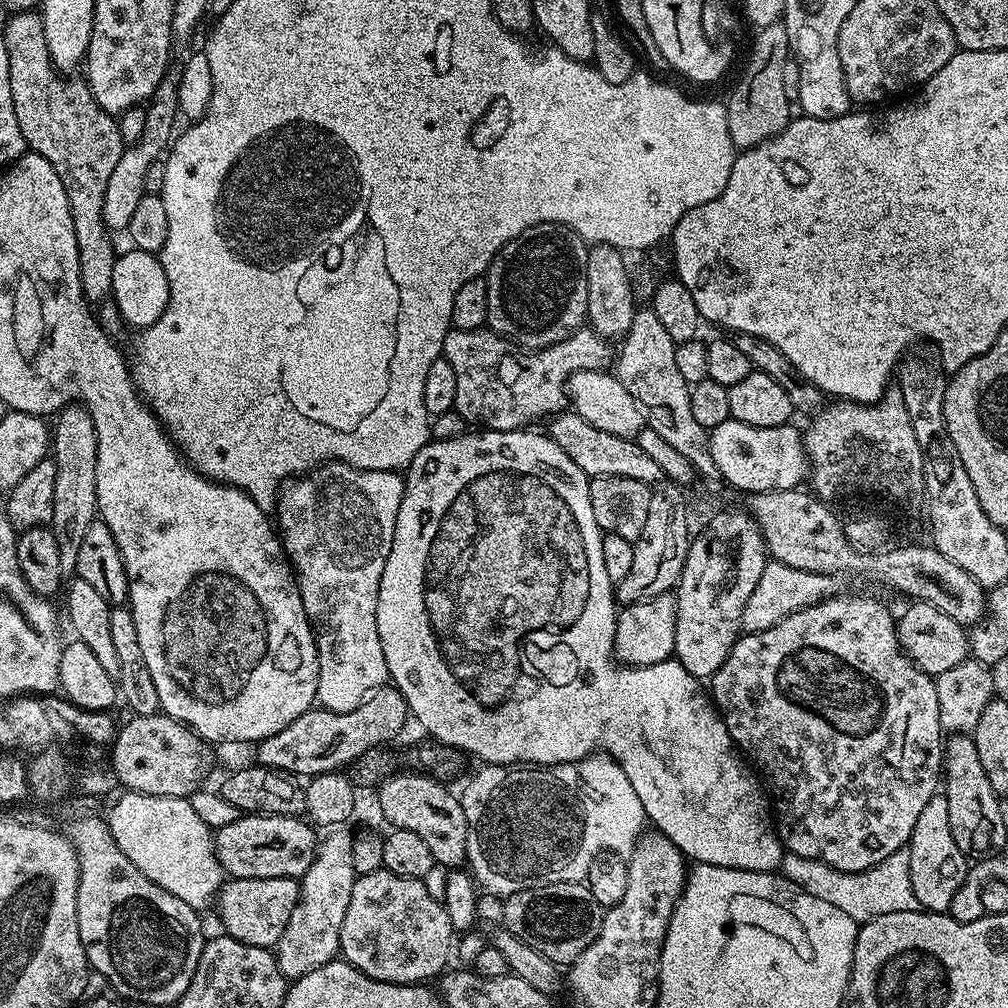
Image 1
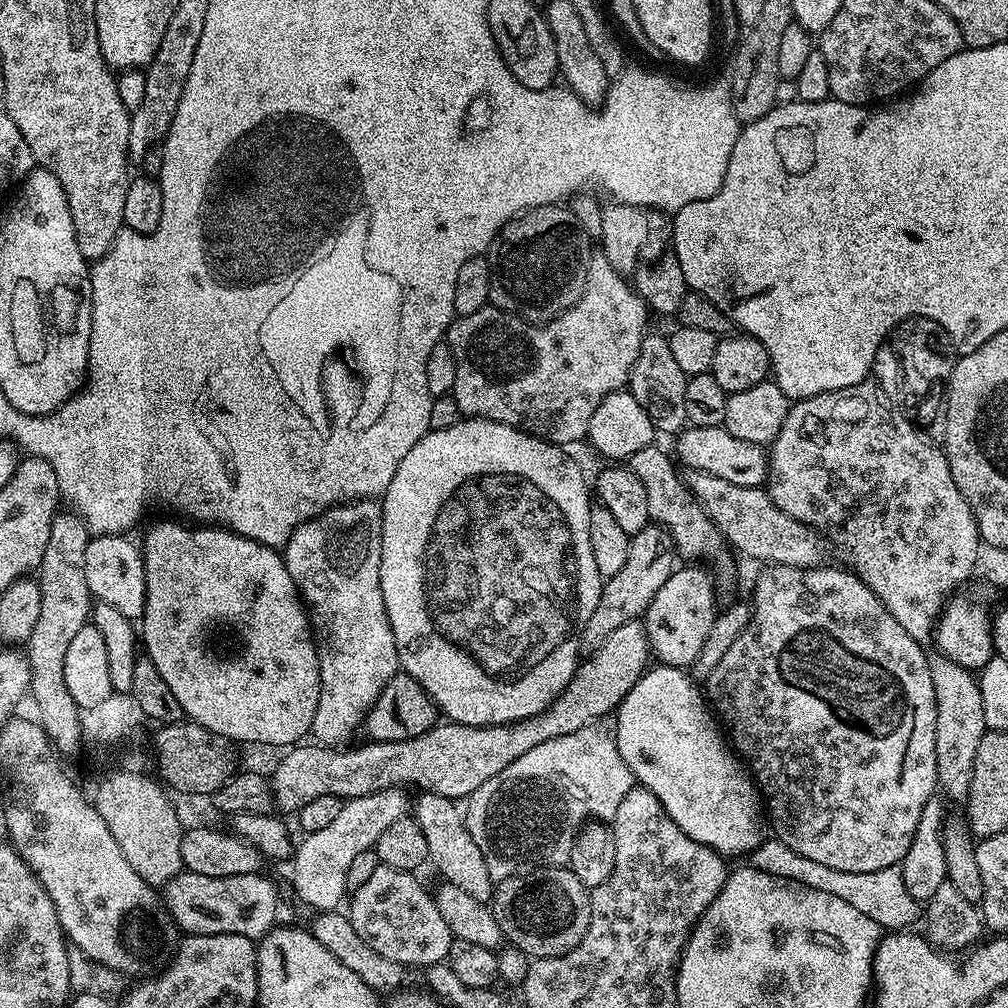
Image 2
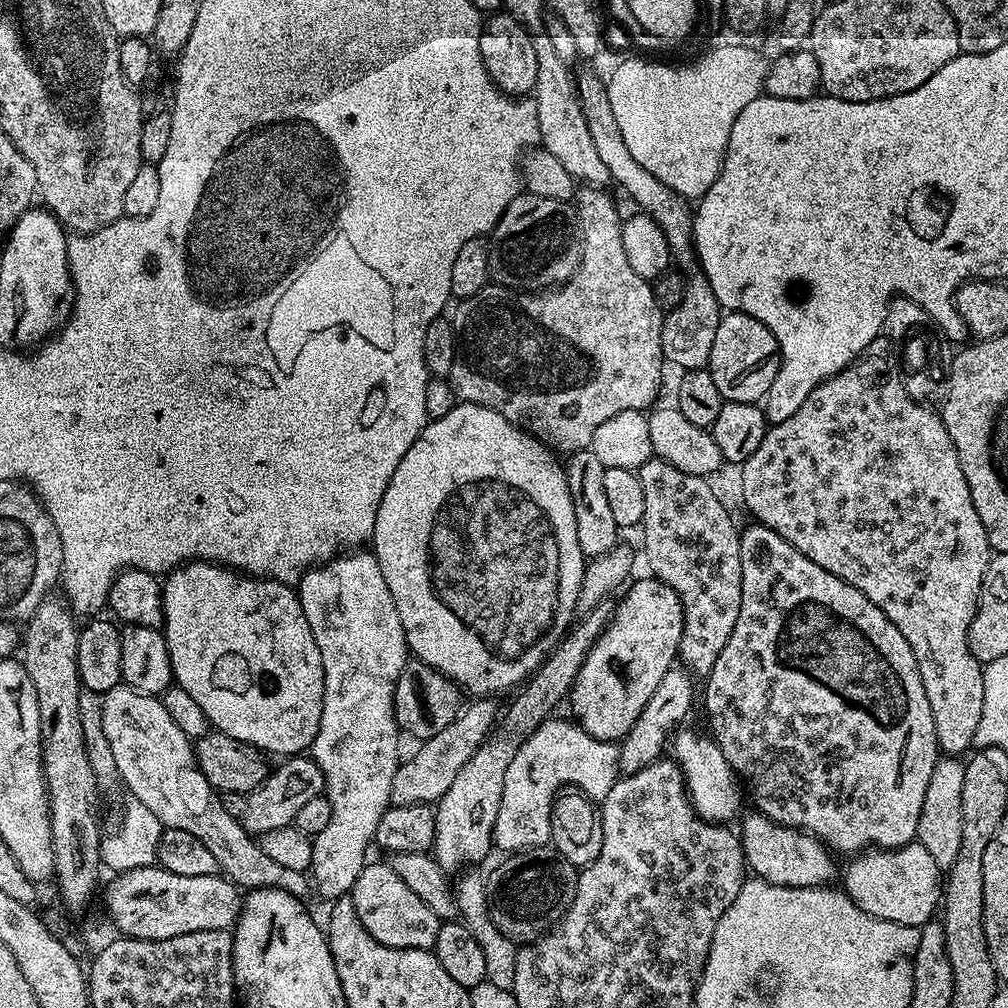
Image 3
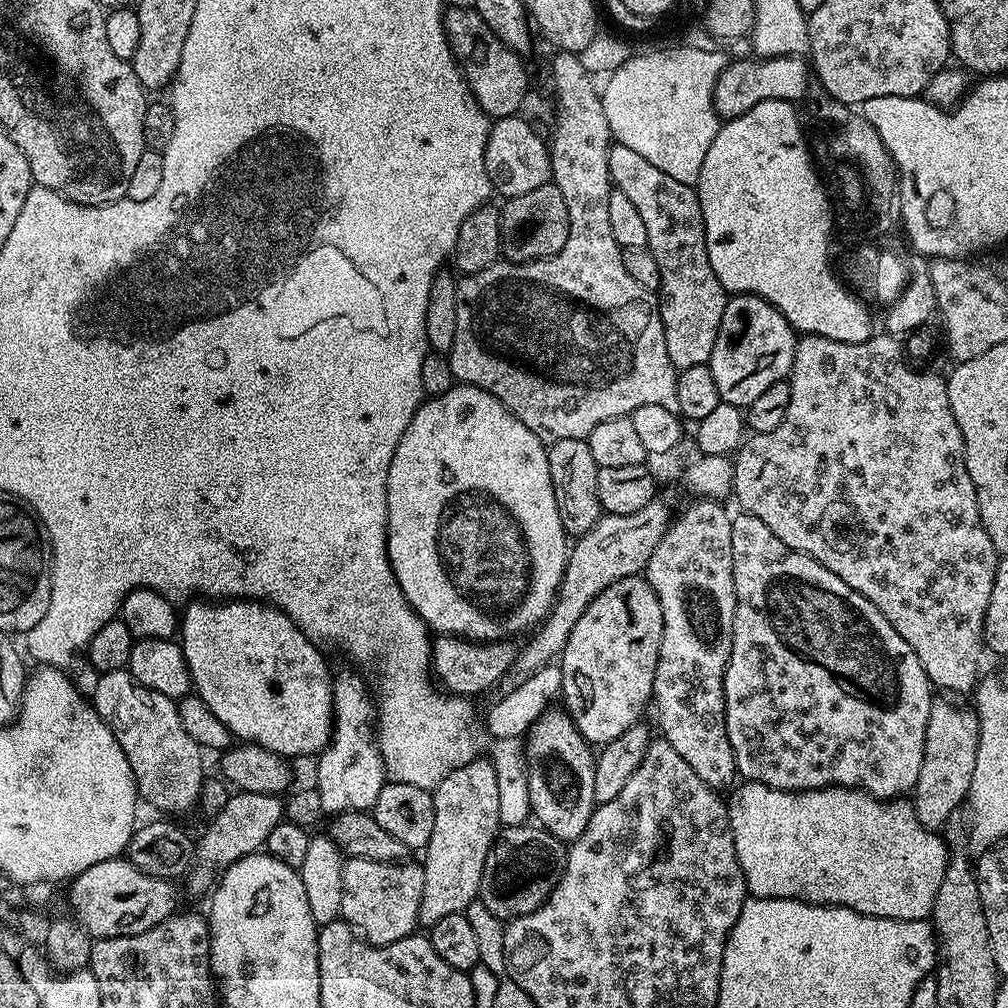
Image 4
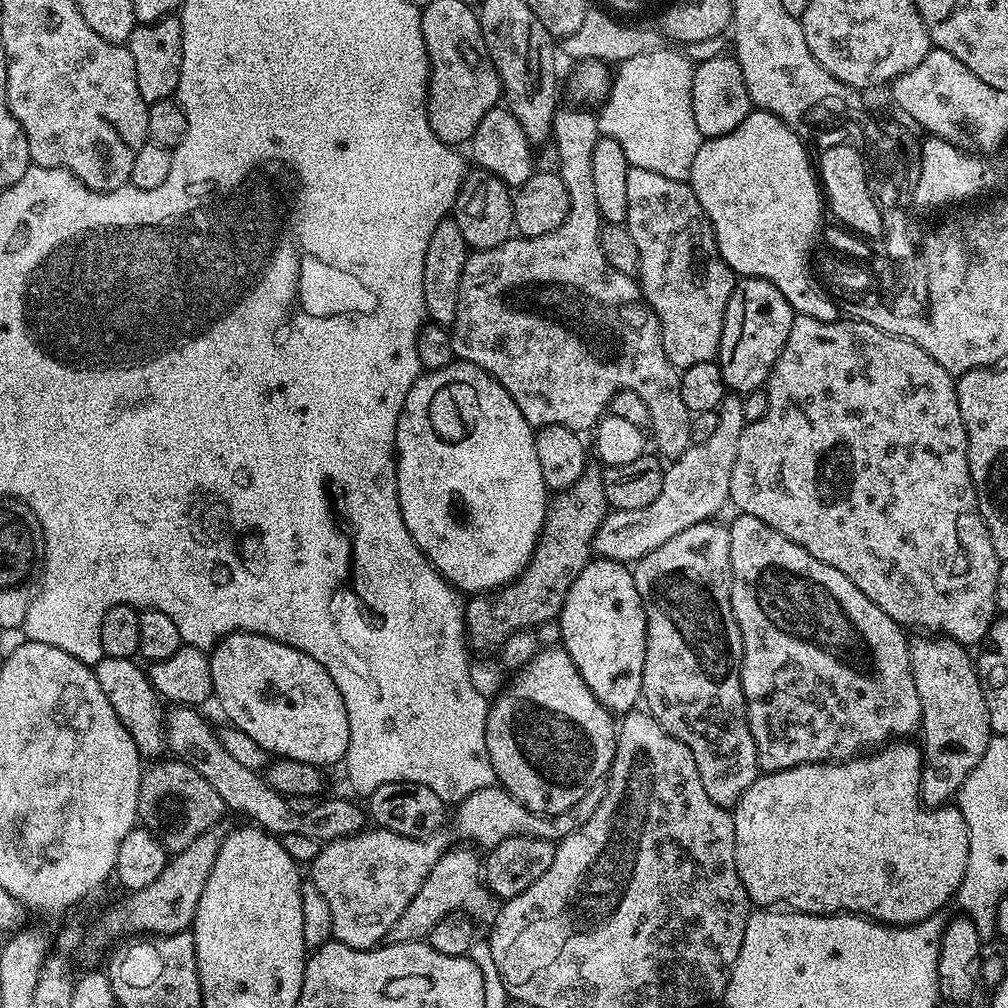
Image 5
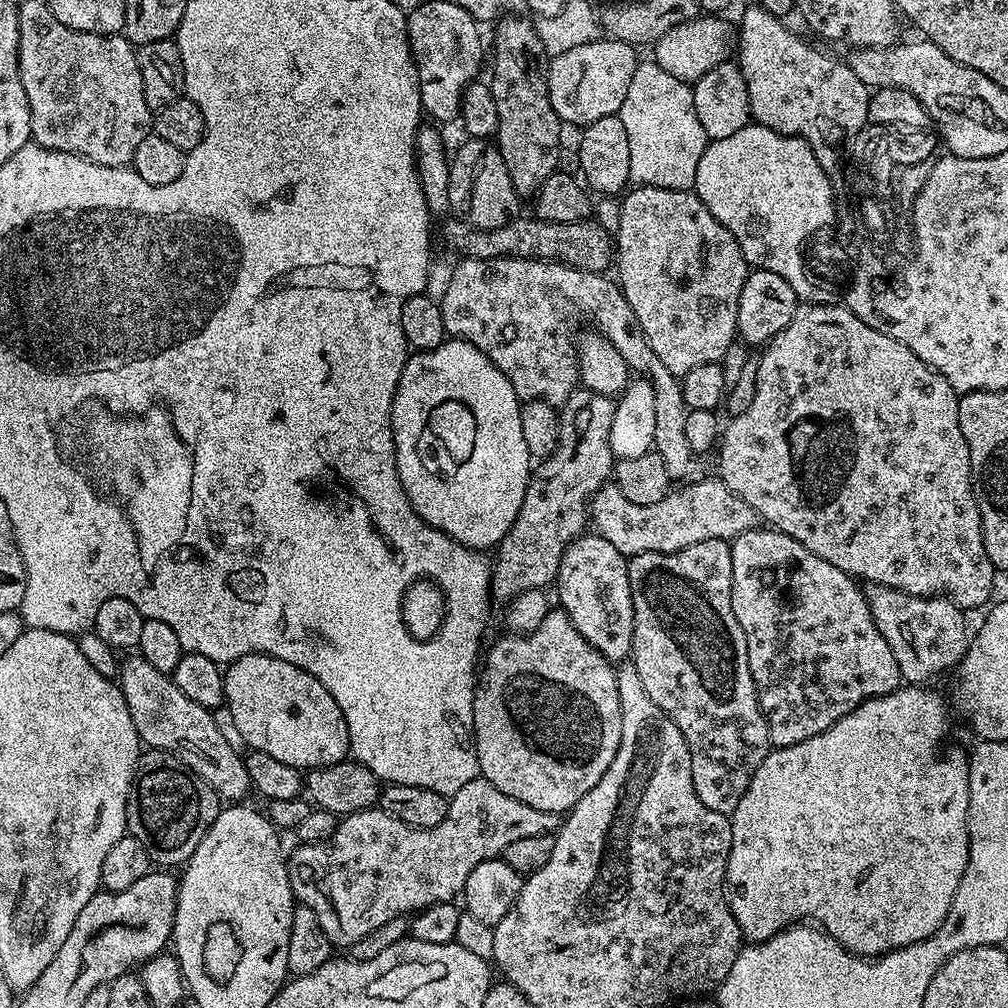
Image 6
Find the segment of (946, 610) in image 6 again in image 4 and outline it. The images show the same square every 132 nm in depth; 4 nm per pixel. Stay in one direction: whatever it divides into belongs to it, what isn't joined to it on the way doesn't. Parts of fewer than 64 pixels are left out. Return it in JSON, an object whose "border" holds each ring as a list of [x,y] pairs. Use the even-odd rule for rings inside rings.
{"border":[[[940,699],[933,703],[926,726],[922,766],[918,770],[918,782],[910,800],[922,826],[943,829],[957,815],[956,807],[967,801],[974,762],[978,758],[979,737],[980,720],[971,707],[959,708],[948,700]]]}

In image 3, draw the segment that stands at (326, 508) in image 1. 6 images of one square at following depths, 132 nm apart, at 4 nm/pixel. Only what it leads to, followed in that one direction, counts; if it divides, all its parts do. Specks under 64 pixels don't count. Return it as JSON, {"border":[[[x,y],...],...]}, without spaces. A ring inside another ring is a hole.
{"border":[[[348,550],[337,554],[319,566],[313,566],[301,575],[298,595],[302,614],[310,622],[310,634],[318,642],[318,654],[322,654],[324,671],[324,697],[322,718],[318,734],[310,749],[313,762],[324,775],[324,792],[330,804],[330,822],[323,827],[312,842],[312,867],[310,880],[328,902],[351,893],[358,874],[366,863],[364,855],[376,839],[378,822],[392,804],[391,786],[394,774],[400,768],[400,739],[402,733],[396,725],[394,714],[394,690],[402,666],[410,659],[406,634],[402,630],[402,618],[398,618],[398,606],[394,606],[394,594],[382,578],[382,566],[378,566],[371,551]]]}

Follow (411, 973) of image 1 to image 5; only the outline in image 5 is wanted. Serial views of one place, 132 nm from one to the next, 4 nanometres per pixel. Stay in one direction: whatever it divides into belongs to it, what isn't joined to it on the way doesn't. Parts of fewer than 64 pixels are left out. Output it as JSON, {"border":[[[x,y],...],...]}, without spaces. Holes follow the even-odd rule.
{"border":[[[372,826],[363,832],[354,833],[353,836],[327,841],[321,847],[318,858],[314,858],[310,865],[310,884],[320,891],[322,898],[326,898],[326,906],[330,906],[333,937],[351,948],[377,947],[387,937],[394,922],[402,918],[402,910],[410,906],[410,898],[414,898],[414,894],[422,890],[426,874],[434,870],[441,852],[445,851],[446,844],[436,839],[440,838],[403,836],[379,826]]]}

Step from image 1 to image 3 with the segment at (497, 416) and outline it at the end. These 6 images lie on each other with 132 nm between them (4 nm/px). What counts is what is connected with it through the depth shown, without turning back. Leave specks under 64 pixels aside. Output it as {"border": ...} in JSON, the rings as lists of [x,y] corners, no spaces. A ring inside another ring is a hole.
{"border":[[[591,186],[575,193],[580,264],[567,282],[538,292],[503,288],[490,282],[476,296],[459,301],[456,313],[450,316],[456,349],[454,366],[446,379],[457,401],[486,406],[502,414],[506,422],[531,432],[560,454],[591,449],[594,430],[606,418],[622,414],[622,410],[651,409],[657,403],[660,379],[666,369],[662,350],[665,313],[656,301],[655,287],[634,274],[626,259],[620,233],[622,216],[616,213],[616,204],[608,194],[605,189]]]}

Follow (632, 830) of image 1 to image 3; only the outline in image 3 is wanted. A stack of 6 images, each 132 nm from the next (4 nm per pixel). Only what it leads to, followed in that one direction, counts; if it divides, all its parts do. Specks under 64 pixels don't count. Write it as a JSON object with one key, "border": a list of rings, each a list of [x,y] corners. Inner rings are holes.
{"border":[[[549,718],[543,724],[538,726],[538,730],[534,730],[526,738],[526,742],[522,742],[522,746],[518,750],[518,754],[514,754],[514,762],[510,762],[510,766],[506,770],[506,782],[502,786],[502,800],[498,806],[498,818],[494,822],[494,834],[492,835],[492,843],[497,849],[501,848],[501,853],[511,854],[513,852],[525,852],[528,848],[543,848],[552,839],[552,804],[555,802],[558,793],[565,786],[578,786],[579,791],[583,792],[589,800],[593,802],[602,802],[606,798],[606,794],[610,794],[610,790],[616,784],[618,773],[620,772],[620,749],[615,743],[607,740],[599,740],[590,734],[586,734],[586,730],[582,730],[579,724],[568,720],[556,720],[557,718]]]}

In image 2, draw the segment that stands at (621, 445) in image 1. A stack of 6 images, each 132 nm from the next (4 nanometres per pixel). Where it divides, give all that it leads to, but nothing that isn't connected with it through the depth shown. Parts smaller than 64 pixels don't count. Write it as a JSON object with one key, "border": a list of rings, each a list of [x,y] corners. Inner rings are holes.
{"border":[[[653,443],[638,450],[638,454],[634,454],[626,462],[626,467],[635,474],[638,482],[642,482],[642,486],[646,486],[646,506],[649,517],[655,523],[667,528],[668,535],[672,537],[673,549],[683,559],[684,556],[688,559],[685,561],[716,560],[721,574],[730,575],[732,560],[728,557],[729,549],[726,547],[724,535],[716,529],[714,522],[706,514],[706,510],[696,501],[696,495],[688,489],[685,477],[676,473],[677,465],[674,463],[673,457],[669,456]]]}

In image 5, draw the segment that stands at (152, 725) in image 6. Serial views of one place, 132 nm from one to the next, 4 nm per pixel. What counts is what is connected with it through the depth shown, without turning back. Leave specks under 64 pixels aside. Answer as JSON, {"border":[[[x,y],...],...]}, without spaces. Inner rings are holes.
{"border":[[[172,706],[167,709],[166,744],[169,749],[172,747],[176,751],[173,753],[182,758],[185,764],[198,770],[198,774],[202,774],[202,778],[206,778],[210,786],[214,786],[214,791],[218,793],[218,798],[222,798],[229,813],[237,812],[240,816],[249,816],[253,825],[263,828],[277,838],[297,832],[327,842],[365,831],[366,812],[361,805],[360,809],[355,804],[355,799],[352,801],[320,798],[306,814],[294,813],[288,805],[288,797],[283,796],[281,792],[275,792],[260,772],[246,770],[246,766],[241,766],[227,750],[222,750],[222,742],[218,742],[216,737],[217,729],[211,728],[196,712],[199,711],[192,706]]]}

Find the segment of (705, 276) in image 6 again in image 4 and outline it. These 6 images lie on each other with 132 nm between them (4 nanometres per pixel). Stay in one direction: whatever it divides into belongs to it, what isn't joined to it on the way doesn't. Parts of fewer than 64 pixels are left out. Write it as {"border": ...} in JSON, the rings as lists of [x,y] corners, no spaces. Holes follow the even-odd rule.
{"border":[[[613,143],[609,148],[608,173],[615,191],[626,194],[626,198],[634,202],[646,226],[647,249],[660,271],[658,292],[662,297],[666,350],[670,354],[670,362],[677,370],[707,364],[729,297],[718,282],[706,254],[706,230],[695,187],[674,182],[670,174],[662,174],[658,166],[650,166],[642,154],[630,150],[625,144]]]}

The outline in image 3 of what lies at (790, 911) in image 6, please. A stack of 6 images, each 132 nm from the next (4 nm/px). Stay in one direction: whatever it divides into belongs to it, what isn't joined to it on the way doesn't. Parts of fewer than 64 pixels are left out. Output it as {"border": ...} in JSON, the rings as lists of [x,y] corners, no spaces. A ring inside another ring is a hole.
{"border":[[[749,811],[748,817],[743,817],[744,825],[738,828],[740,845],[744,851],[744,863],[747,871],[753,877],[770,882],[774,886],[794,886],[795,888],[818,888],[833,883],[836,876],[836,864],[833,853],[825,848],[815,836],[807,835],[799,828],[783,828],[782,825],[773,822],[769,816],[763,816],[761,812]],[[919,842],[903,844],[901,848],[891,850],[865,850],[849,860],[852,861],[844,868],[842,891],[862,910],[866,910],[866,914],[911,928],[920,928],[937,915],[942,904],[942,870]]]}

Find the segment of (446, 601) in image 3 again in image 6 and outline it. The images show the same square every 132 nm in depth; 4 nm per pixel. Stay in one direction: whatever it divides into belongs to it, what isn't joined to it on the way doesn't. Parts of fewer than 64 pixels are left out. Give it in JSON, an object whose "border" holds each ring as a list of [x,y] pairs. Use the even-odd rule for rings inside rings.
{"border":[[[448,338],[436,348],[413,351],[398,378],[392,403],[392,433],[402,490],[426,523],[467,548],[495,549],[518,518],[522,498],[526,498],[534,461],[522,434],[521,403],[506,374],[465,340]]]}

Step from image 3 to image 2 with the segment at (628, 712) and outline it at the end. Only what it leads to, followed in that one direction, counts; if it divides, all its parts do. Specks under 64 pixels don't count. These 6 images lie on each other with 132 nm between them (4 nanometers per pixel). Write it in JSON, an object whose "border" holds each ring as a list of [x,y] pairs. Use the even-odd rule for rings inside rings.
{"border":[[[700,566],[677,567],[666,580],[662,590],[654,596],[647,612],[642,617],[644,629],[648,632],[648,647],[651,655],[656,656],[661,665],[670,668],[687,669],[696,663],[698,654],[702,654],[702,646],[706,646],[706,638],[710,638],[710,630],[718,615],[716,608],[716,588],[711,578]]]}

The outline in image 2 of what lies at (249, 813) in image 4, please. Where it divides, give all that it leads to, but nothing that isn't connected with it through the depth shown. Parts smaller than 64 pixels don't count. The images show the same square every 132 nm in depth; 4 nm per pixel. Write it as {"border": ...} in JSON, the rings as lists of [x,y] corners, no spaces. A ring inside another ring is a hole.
{"border":[[[640,620],[626,622],[618,626],[618,630],[610,634],[610,638],[602,641],[600,647],[595,649],[591,655],[592,657],[585,664],[583,661],[577,667],[566,690],[549,708],[513,724],[466,726],[465,724],[438,722],[433,728],[426,730],[426,734],[418,734],[418,738],[410,738],[402,742],[363,742],[364,744],[358,745],[353,752],[344,752],[348,750],[315,742],[304,742],[299,746],[289,747],[284,753],[282,762],[278,762],[270,778],[275,807],[281,808],[279,809],[281,813],[296,814],[300,808],[306,806],[314,798],[334,795],[339,796],[345,802],[361,798],[363,795],[374,794],[375,791],[387,788],[403,789],[405,786],[409,789],[418,788],[417,790],[424,792],[434,792],[455,802],[463,801],[471,796],[474,790],[478,790],[482,782],[490,782],[494,774],[502,774],[502,770],[506,770],[510,762],[518,762],[518,758],[522,758],[522,754],[528,753],[529,750],[534,750],[534,746],[542,746],[542,742],[550,742],[550,738],[562,738],[562,734],[574,734],[574,730],[582,730],[600,722],[596,720],[602,719],[607,712],[615,713],[621,702],[627,698],[628,691],[644,677],[644,673],[650,667],[648,632]]]}

